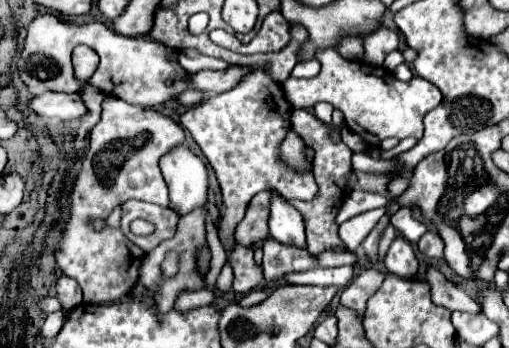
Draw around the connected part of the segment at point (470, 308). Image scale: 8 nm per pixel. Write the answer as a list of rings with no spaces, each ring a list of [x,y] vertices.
[[[428,265],[426,271],[426,281],[436,293],[432,293],[432,301],[440,307],[446,307],[450,311],[468,311],[468,313],[478,313],[480,305],[470,299],[460,287],[456,287],[452,281],[448,281],[438,269]]]

